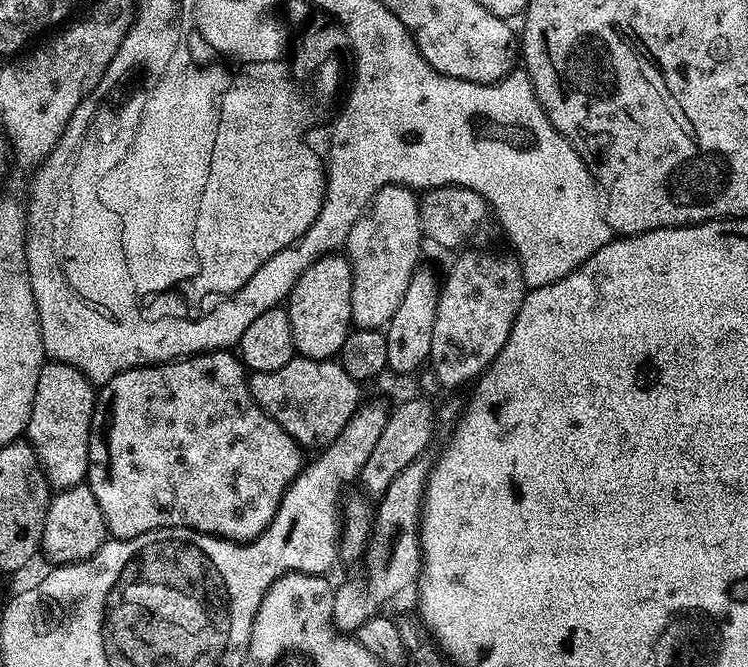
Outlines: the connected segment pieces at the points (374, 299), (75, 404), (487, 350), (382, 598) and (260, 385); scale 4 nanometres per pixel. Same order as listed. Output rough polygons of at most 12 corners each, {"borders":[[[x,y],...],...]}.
{"borders":[[[378,190],[346,241],[356,328],[383,329],[421,263],[417,193]],[[40,368],[26,439],[49,489],[85,483],[96,394]],[[464,250],[443,277],[428,364],[471,385],[524,301],[520,261]],[[427,459],[379,497],[364,580],[334,592],[333,627],[354,634],[417,583]],[[297,354],[248,392],[305,449],[342,434],[361,385]]]}

